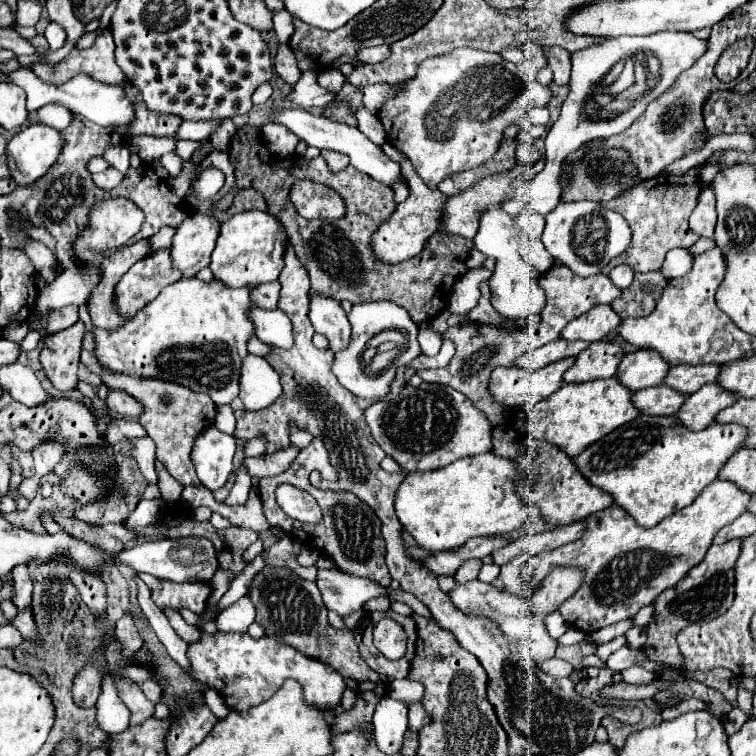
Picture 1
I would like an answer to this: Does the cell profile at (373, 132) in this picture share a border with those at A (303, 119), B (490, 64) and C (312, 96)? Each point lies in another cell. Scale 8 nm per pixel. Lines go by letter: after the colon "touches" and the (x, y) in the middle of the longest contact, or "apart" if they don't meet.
A: touches (367, 137)
B: touches (382, 126)
C: apart

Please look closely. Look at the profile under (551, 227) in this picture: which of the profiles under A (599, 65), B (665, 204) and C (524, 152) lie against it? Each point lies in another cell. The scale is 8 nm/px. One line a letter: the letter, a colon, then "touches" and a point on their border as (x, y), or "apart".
A: touches (554, 208)
B: touches (629, 228)
C: apart

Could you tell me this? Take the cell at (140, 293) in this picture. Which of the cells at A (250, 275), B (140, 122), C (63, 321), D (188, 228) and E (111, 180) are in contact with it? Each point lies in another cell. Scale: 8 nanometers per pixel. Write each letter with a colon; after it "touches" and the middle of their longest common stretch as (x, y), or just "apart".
A: apart
B: apart
C: apart
D: touches (173, 265)
E: apart

